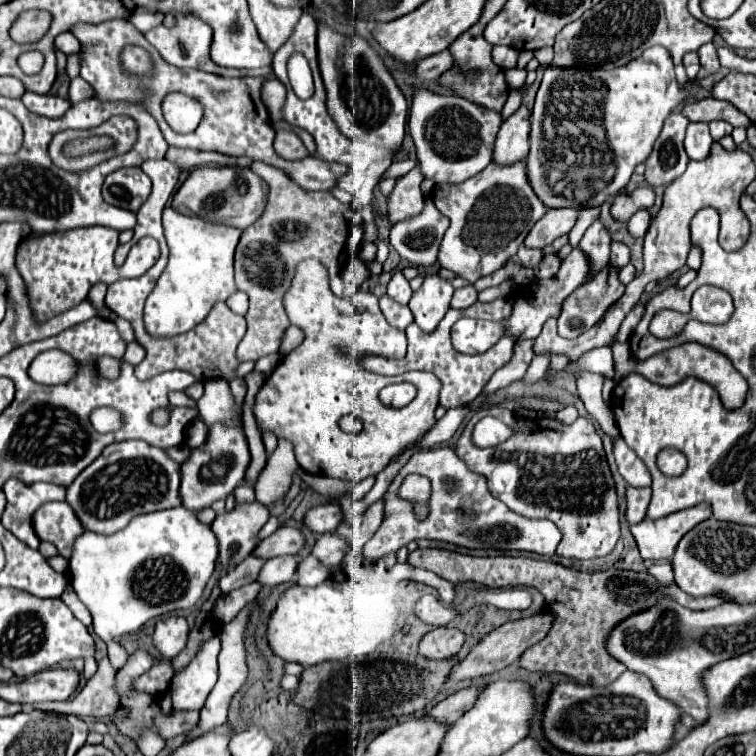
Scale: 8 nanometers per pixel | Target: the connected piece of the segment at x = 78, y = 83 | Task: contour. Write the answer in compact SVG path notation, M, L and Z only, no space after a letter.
M79 76L71 80L69 85L69 103L71 105L77 105L79 101L91 99L91 97L97 97L97 93L91 89L91 86L83 78Z

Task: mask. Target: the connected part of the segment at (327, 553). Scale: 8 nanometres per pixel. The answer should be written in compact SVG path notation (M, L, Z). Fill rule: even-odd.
M323 533L323 535L317 539L317 543L315 543L315 547L313 547L311 553L313 553L321 563L339 565L339 563L343 563L343 559L345 559L345 555L347 555L349 551L353 551L353 545L351 545L345 537L337 535L337 533Z

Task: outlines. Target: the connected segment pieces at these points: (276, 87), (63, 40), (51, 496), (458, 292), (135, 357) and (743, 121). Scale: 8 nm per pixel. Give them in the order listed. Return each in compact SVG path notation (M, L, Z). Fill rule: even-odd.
M269 79L269 81L263 83L261 99L267 105L267 111L271 113L271 117L281 119L279 107L283 105L283 99L285 99L285 87L283 87L283 83L279 79Z
M61 33L59 37L55 37L55 45L57 45L66 56L69 56L69 53L79 51L79 47L81 47L73 33Z
M9 479L3 485L3 491L7 495L7 507L1 515L1 523L31 549L39 549L41 541L33 531L31 515L47 501L63 501L65 487L55 483L23 483L19 479Z
M467 285L467 287L455 289L453 299L451 299L451 307L453 307L453 309L467 309L467 307L471 307L475 301L477 301L477 291L475 291L473 285Z
M135 341L128 343L123 360L135 365L135 363L141 363L143 359L145 359L145 349Z
M707 97L707 99L701 99L701 101L687 103L683 107L683 115L689 121L711 123L713 119L721 119L721 121L731 123L733 127L745 127L745 129L751 125L747 115L741 113L733 103L721 101L721 99L715 99L715 97Z

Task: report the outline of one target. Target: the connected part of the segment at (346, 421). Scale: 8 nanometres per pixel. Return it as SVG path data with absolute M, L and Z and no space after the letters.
M345 415L341 421L339 421L339 427L349 433L349 435L357 435L361 431L361 421L355 419L355 415Z

